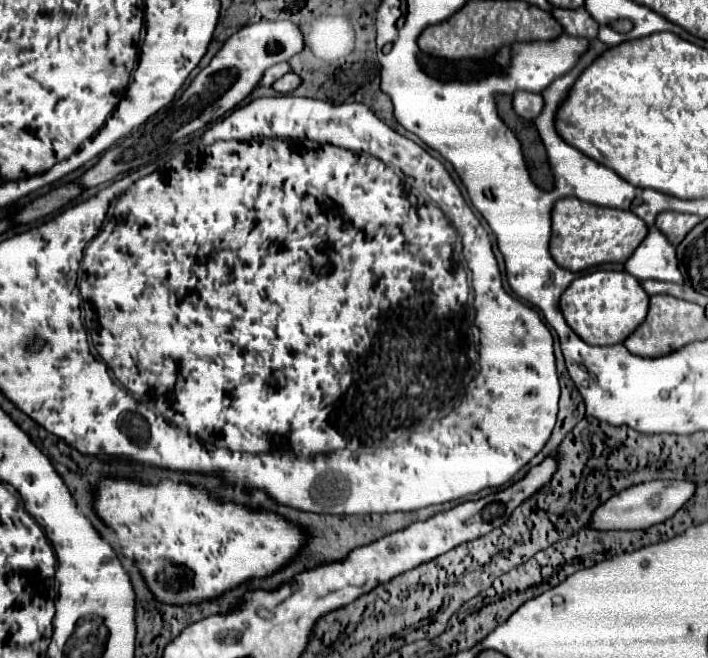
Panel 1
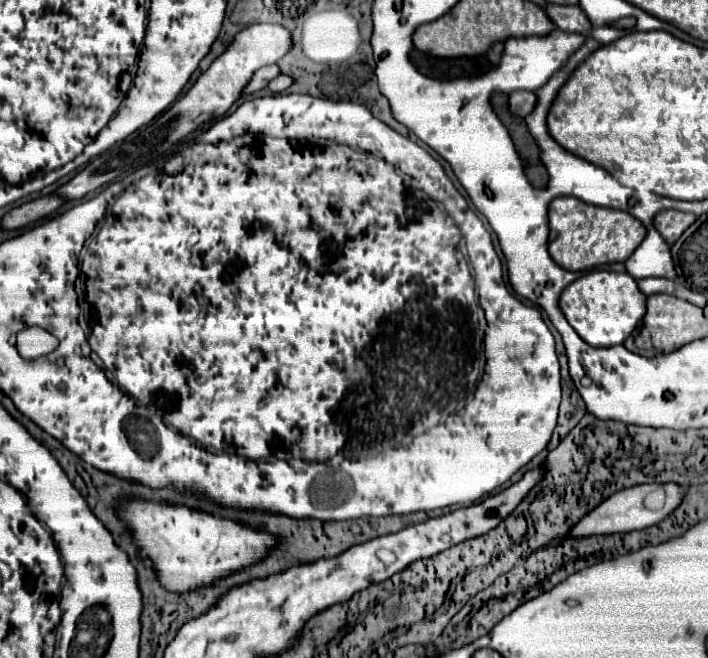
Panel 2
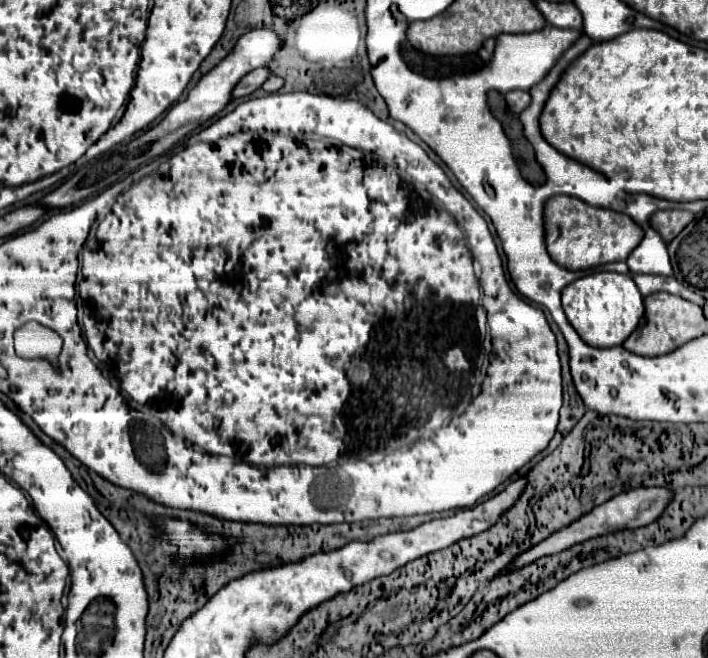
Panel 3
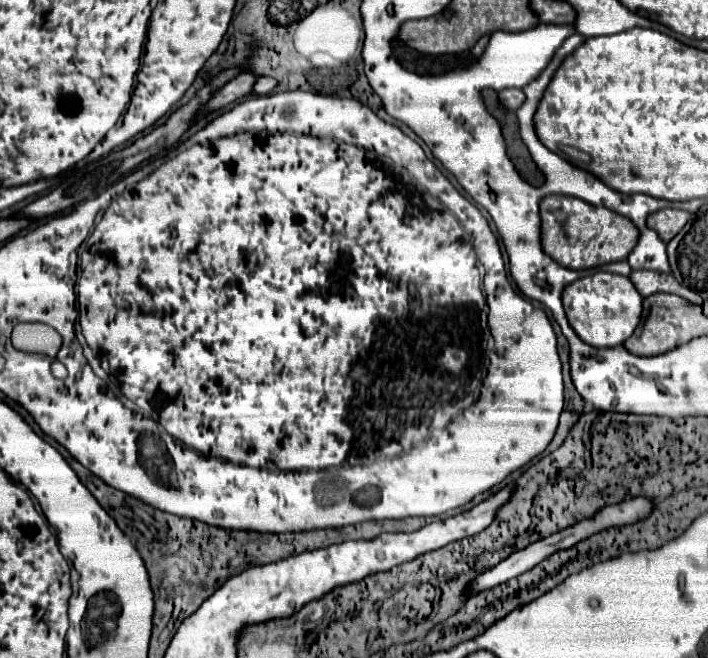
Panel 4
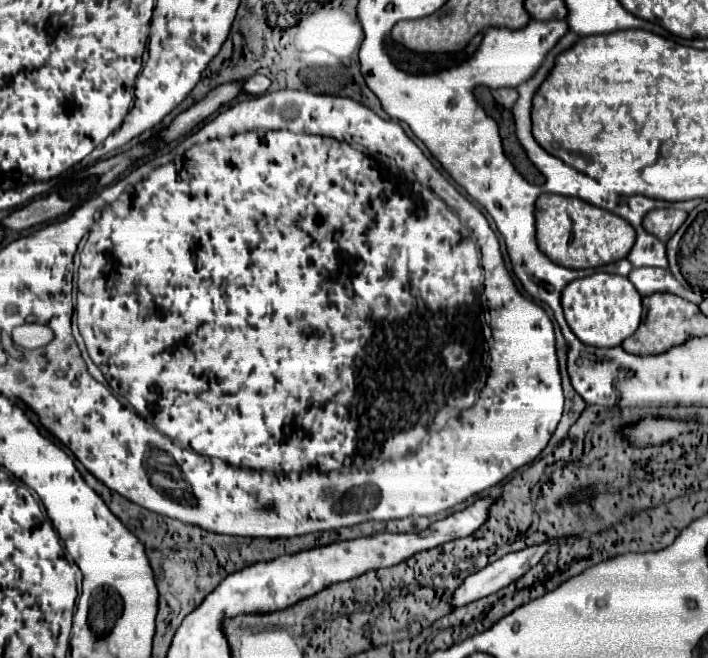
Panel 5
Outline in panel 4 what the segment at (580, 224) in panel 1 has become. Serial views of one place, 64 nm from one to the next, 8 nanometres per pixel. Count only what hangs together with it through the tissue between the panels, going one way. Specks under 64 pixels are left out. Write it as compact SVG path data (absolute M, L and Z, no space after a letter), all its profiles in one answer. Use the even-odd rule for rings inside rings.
M546 196L540 202L542 218L542 250L560 266L572 270L596 268L608 262L626 260L636 246L640 232L632 220L608 210L592 206L574 196Z

